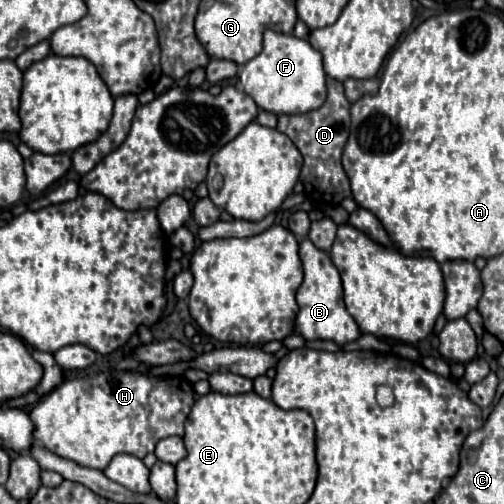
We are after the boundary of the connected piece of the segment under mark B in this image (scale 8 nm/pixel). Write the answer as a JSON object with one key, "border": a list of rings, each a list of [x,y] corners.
{"border":[[[303,239],[303,241],[299,241],[299,257],[303,263],[305,281],[301,283],[301,287],[297,291],[299,313],[295,317],[293,333],[301,335],[307,341],[329,339],[339,345],[347,345],[351,341],[357,341],[363,333],[361,333],[361,329],[357,329],[357,323],[353,321],[353,317],[345,311],[341,277],[339,277],[339,271],[335,269],[335,265],[331,263],[329,255],[325,251],[317,249],[309,239]]]}

